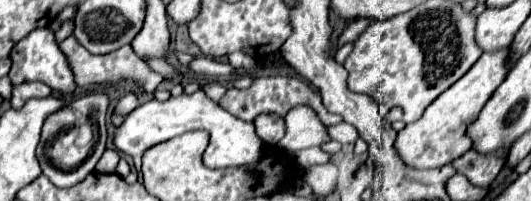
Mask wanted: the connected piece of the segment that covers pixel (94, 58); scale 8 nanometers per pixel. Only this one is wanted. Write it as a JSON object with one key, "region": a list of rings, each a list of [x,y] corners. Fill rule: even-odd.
{"region":[[[70,35],[68,39],[64,39],[60,43],[60,51],[66,55],[66,61],[68,61],[68,67],[72,69],[74,73],[74,81],[78,87],[86,87],[86,85],[96,85],[96,83],[118,83],[118,81],[136,81],[146,93],[154,93],[162,77],[154,71],[148,69],[148,65],[136,57],[136,53],[132,51],[130,45],[122,45],[120,49],[116,49],[114,53],[110,55],[90,55],[76,39],[74,35]]]}

